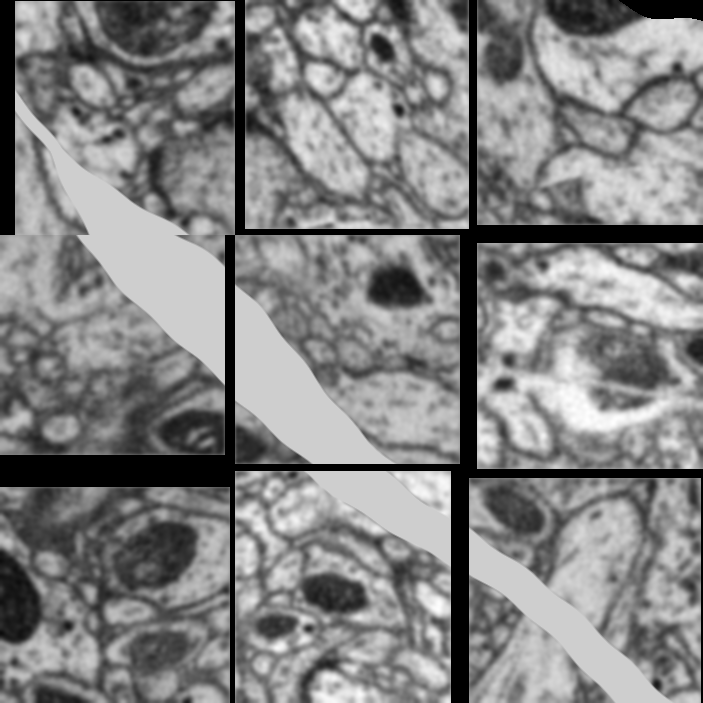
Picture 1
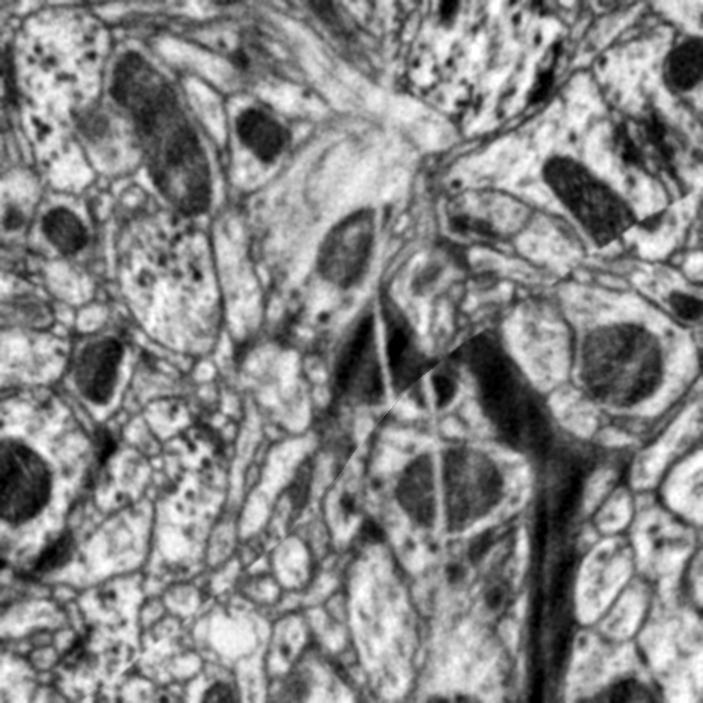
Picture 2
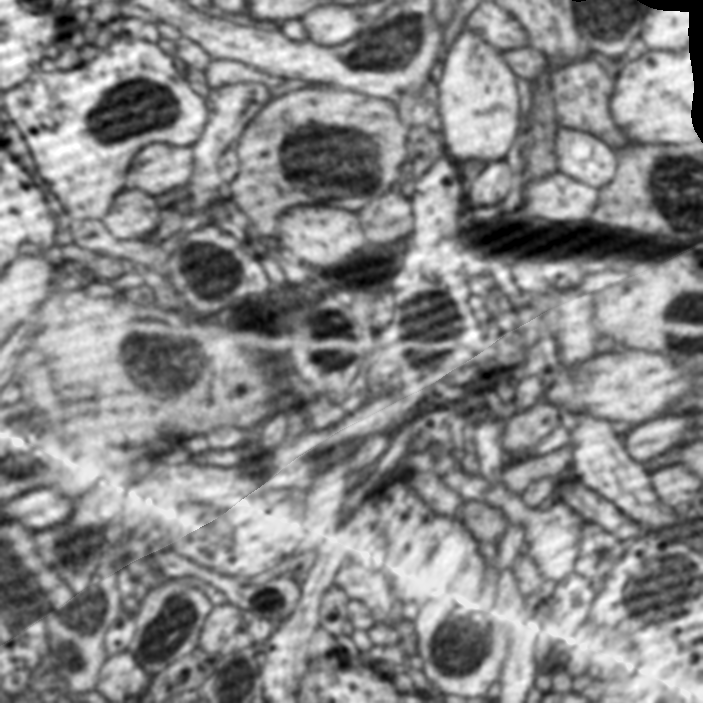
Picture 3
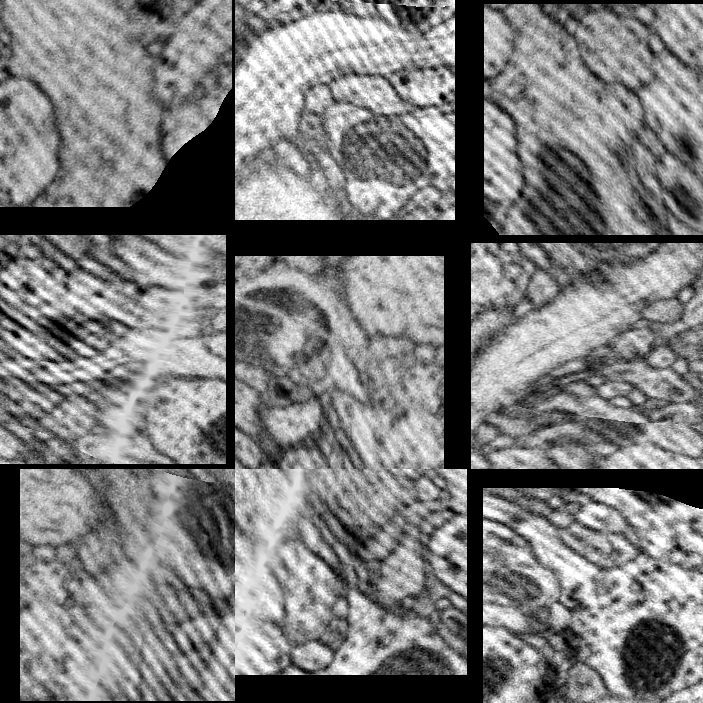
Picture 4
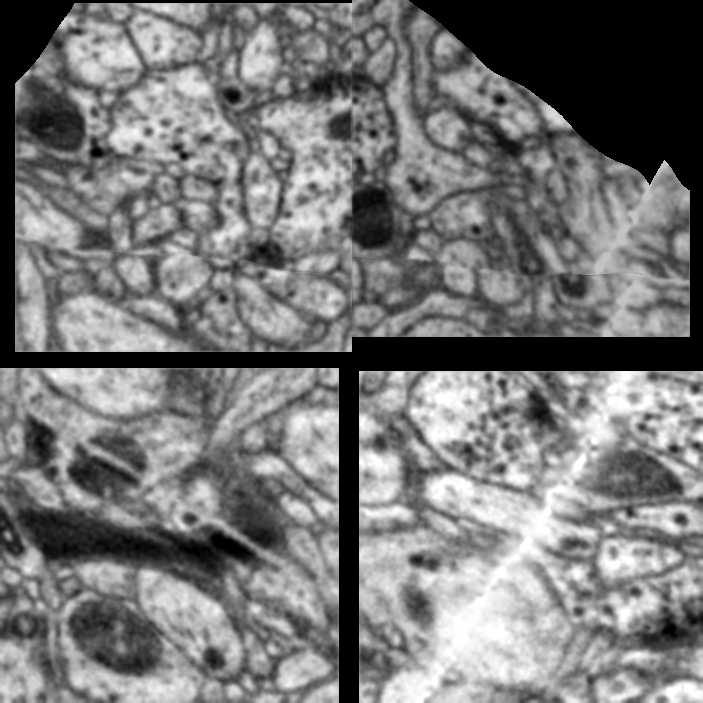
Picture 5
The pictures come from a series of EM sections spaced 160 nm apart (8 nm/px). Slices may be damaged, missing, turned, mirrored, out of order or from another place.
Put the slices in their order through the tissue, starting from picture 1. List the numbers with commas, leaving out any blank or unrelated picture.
1, 4, 5, 2, 3

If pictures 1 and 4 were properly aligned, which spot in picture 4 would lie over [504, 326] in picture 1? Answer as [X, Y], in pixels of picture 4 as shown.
[339, 403]

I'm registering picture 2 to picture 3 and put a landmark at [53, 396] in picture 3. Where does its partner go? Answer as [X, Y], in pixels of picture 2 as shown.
[304, 177]

